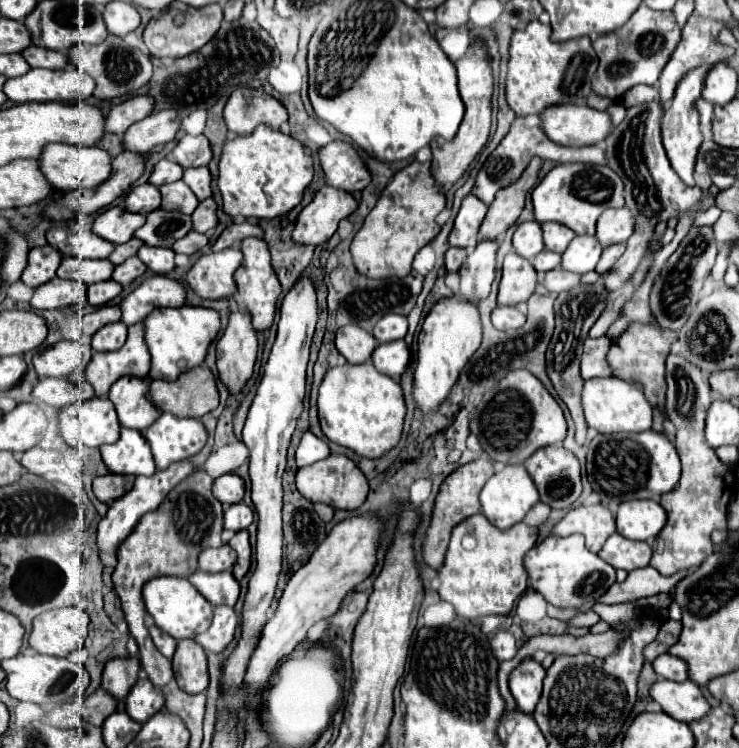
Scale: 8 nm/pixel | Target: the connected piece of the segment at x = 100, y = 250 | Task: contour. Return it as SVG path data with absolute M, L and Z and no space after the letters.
M68 233L68 243L62 249L66 255L76 255L80 259L106 259L114 251L112 243L98 239L94 233Z

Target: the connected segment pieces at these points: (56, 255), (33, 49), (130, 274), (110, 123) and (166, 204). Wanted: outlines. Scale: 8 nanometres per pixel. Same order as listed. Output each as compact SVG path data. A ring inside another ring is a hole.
M52 245L34 247L28 253L28 265L22 273L22 281L28 287L40 287L42 283L56 277L56 269L60 267L60 251Z
M30 45L22 51L22 57L28 61L30 67L44 67L44 69L64 69L68 65L68 57L60 51L50 51L44 47Z
M130 257L126 259L122 265L114 267L114 273L112 273L112 279L116 283L120 283L122 287L128 287L136 277L140 277L142 273L146 271L146 265L138 259L138 257Z
M148 95L132 97L132 99L128 99L128 101L118 103L118 105L112 107L112 111L106 117L104 129L106 129L106 133L114 133L114 135L122 137L124 131L132 123L148 117L152 113L152 109L154 109L154 101Z
M182 181L162 185L160 193L162 193L162 205L160 207L164 211L180 211L180 213L188 213L190 215L198 207L196 195Z

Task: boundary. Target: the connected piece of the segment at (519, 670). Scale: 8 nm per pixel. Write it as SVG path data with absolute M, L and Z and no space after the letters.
M534 659L522 661L510 673L510 691L512 691L514 699L516 699L518 709L524 711L526 715L532 715L538 701L540 701L544 675L546 675L544 667Z

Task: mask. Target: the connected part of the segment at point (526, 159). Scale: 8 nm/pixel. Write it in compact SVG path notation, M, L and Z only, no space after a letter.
M518 117L508 135L500 141L500 145L490 153L490 157L486 159L484 167L478 171L478 177L476 177L476 185L472 189L472 193L486 205L492 205L494 201L494 195L512 185L514 181L520 179L520 175L524 173L524 169L530 165L530 161L534 157L540 157L542 161L554 161L554 163L592 163L592 165L602 165L606 161L604 157L604 149L596 147L596 145L590 145L590 147L564 147L564 145L558 145L558 143L550 143L550 139L546 139L546 135L542 135L542 129L540 127L524 127L524 121Z

